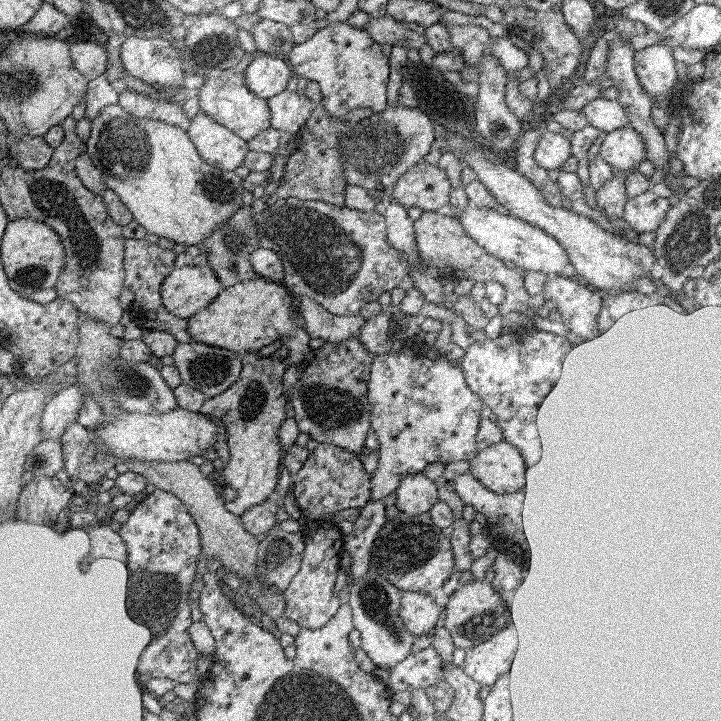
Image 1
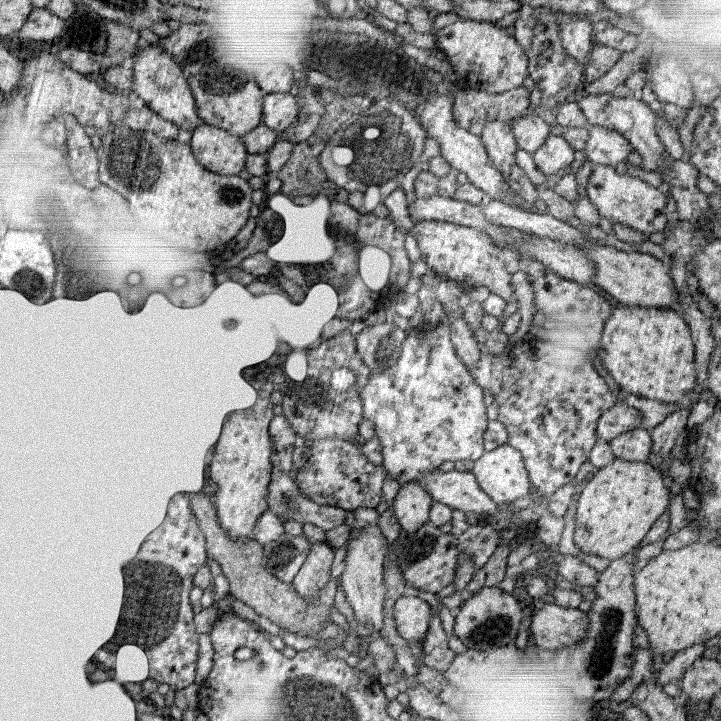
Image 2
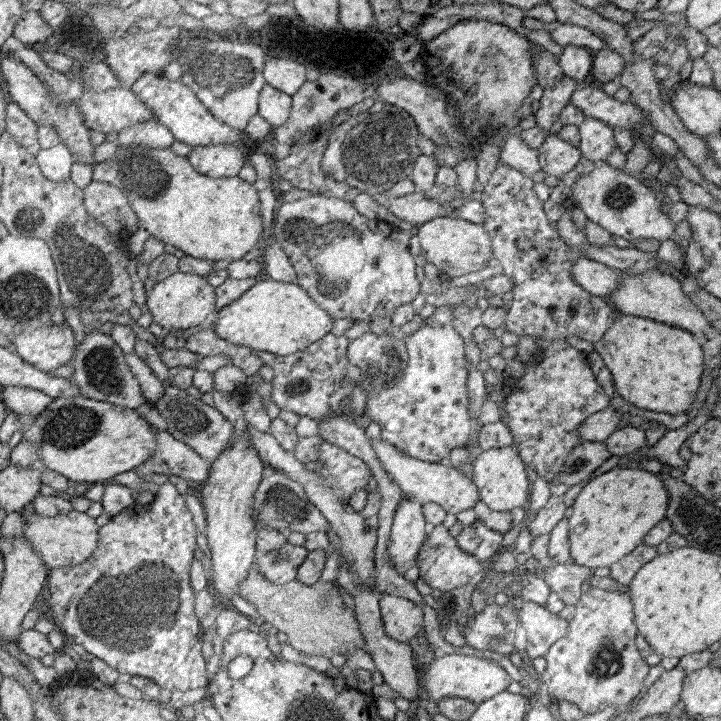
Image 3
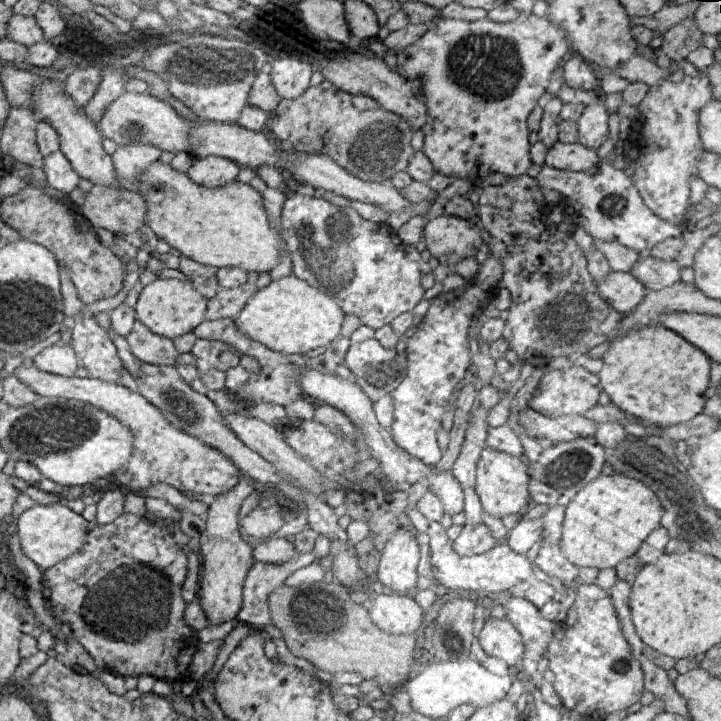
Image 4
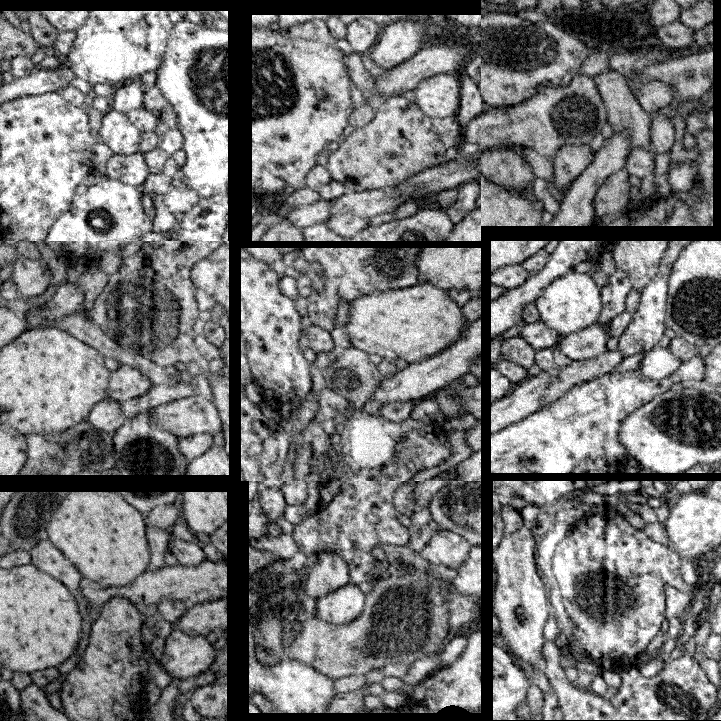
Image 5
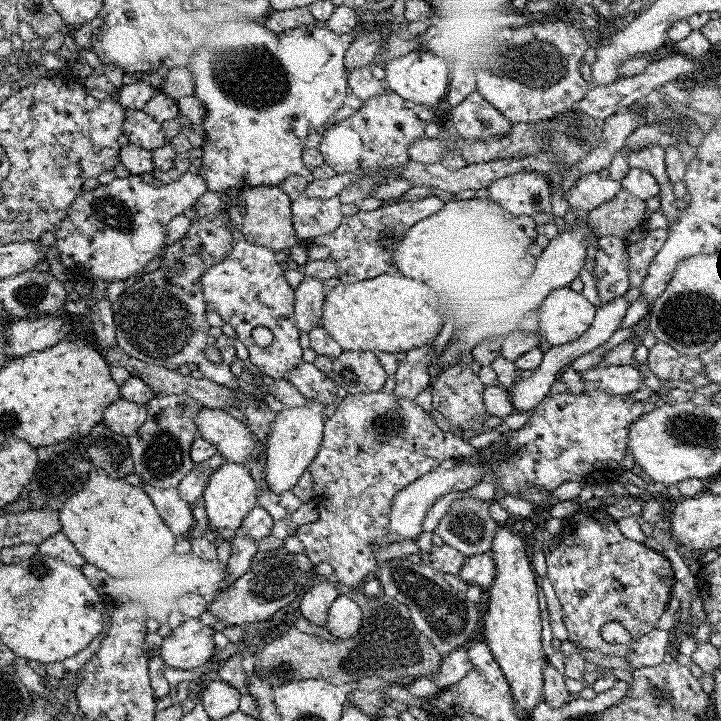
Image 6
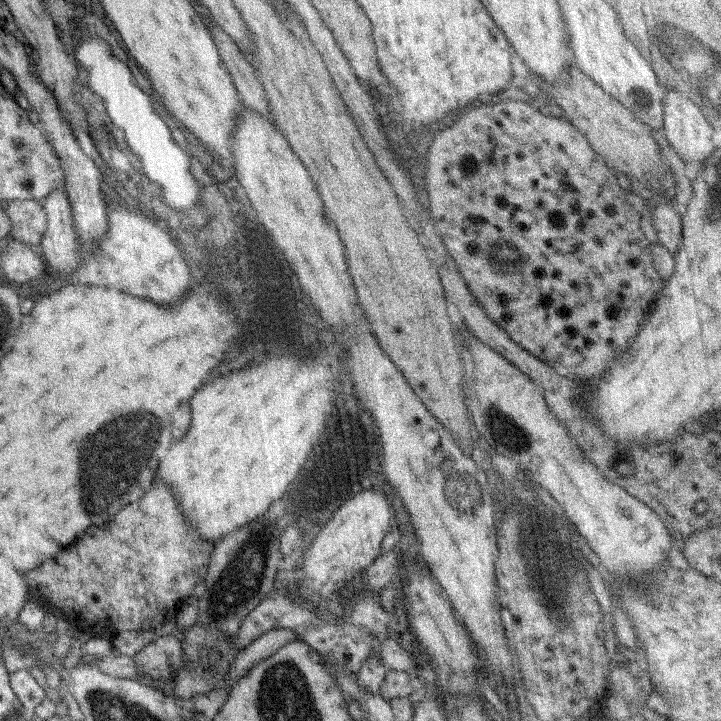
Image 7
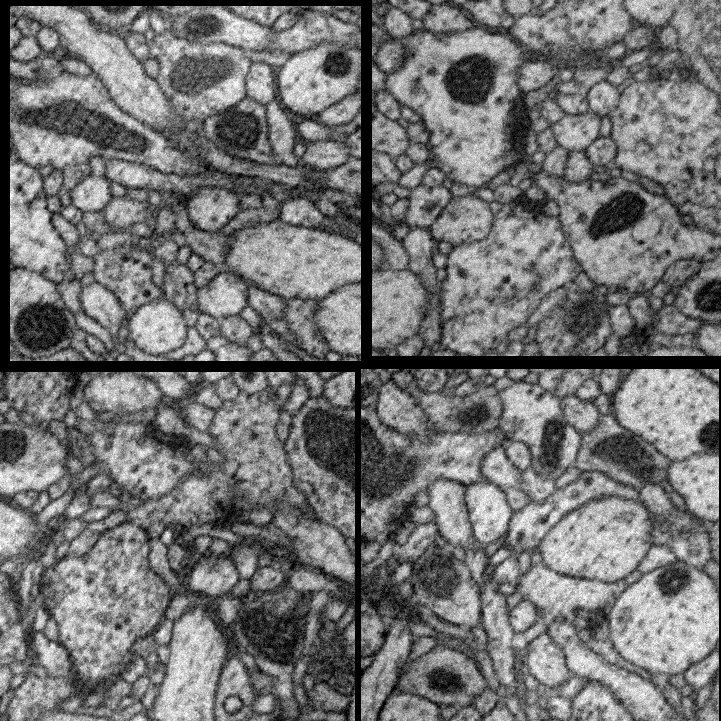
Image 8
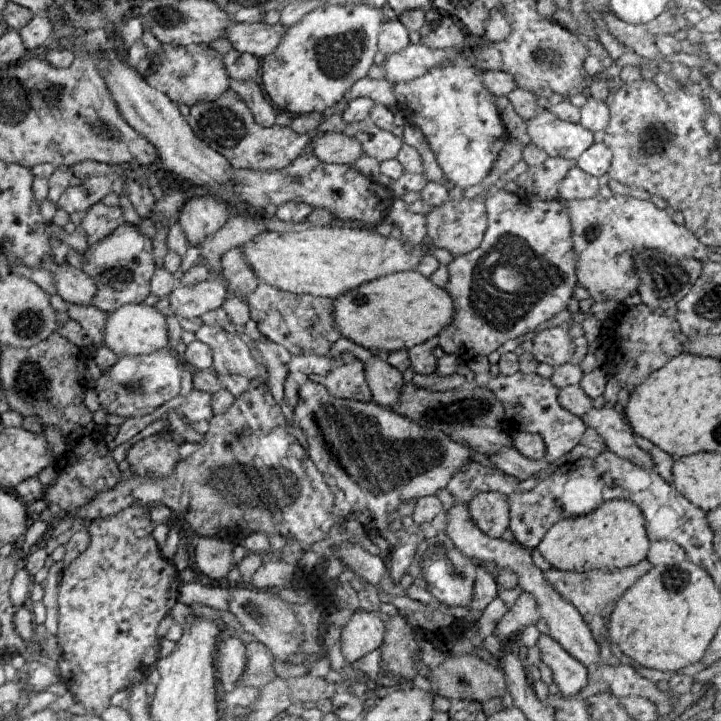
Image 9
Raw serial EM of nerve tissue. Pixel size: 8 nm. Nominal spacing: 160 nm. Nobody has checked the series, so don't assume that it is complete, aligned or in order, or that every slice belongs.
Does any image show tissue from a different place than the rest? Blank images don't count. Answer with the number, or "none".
7

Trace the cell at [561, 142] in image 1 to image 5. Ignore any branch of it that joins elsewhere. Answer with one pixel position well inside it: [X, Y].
[132, 169]

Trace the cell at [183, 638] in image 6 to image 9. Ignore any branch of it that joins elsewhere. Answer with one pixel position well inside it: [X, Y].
[570, 676]

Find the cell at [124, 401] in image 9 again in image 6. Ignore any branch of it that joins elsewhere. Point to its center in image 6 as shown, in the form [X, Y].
[622, 380]

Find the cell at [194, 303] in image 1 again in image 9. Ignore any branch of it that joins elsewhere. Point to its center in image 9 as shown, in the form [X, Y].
[135, 330]

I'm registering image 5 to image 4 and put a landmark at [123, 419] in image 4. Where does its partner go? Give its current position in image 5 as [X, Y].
[607, 411]

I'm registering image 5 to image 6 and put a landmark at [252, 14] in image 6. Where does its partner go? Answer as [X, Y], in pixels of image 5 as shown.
[264, 29]

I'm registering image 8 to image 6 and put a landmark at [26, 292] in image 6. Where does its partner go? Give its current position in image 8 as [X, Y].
[705, 287]

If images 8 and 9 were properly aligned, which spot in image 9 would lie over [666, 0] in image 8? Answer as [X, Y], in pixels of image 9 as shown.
[655, 4]

